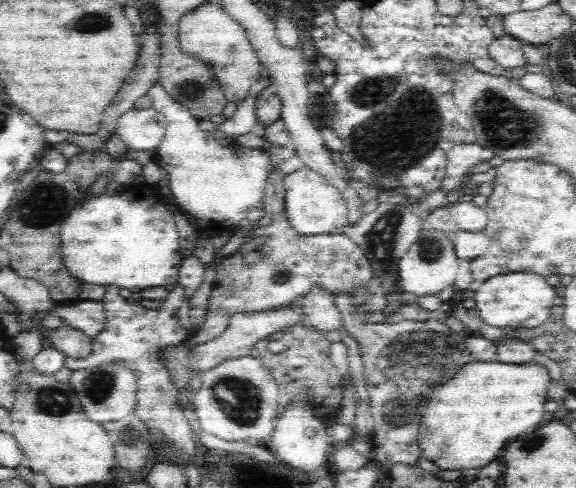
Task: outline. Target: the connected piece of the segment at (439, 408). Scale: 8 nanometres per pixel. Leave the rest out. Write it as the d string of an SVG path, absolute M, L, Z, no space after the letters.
M475 361L464 364L456 373L453 378L445 381L445 384L441 384L433 398L428 399L422 406L421 416L419 418L419 446L421 456L429 459L433 464L436 464L440 470L465 470L466 468L481 468L485 464L489 464L491 460L495 460L495 456L503 450L503 448L497 448L497 446L503 446L505 442L509 440L515 440L517 436L525 434L525 432L535 432L537 428L543 426L543 416L545 416L545 402L547 402L547 390L550 384L549 371L537 363L523 363L523 364L507 364L501 361Z

